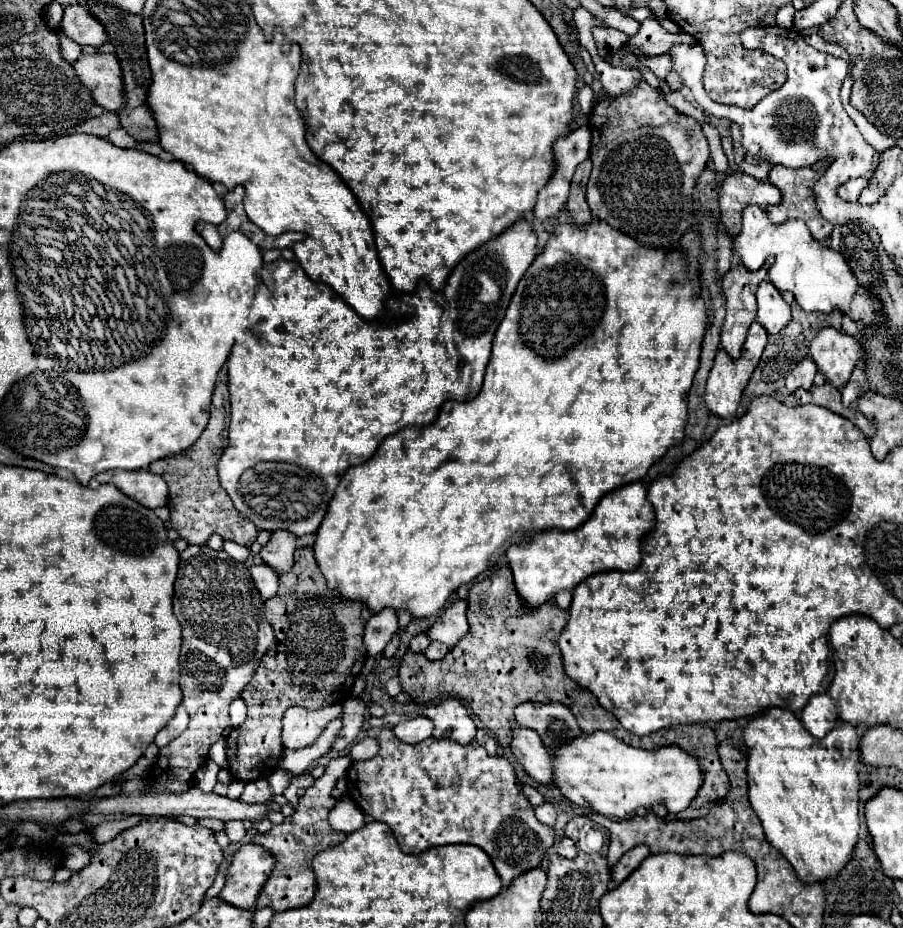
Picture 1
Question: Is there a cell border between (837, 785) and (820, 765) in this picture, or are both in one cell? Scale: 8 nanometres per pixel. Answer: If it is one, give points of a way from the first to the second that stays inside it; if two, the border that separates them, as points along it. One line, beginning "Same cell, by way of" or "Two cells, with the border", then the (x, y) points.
Same cell, by way of (832, 773)

